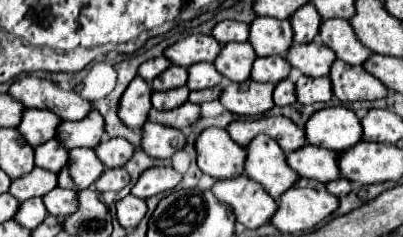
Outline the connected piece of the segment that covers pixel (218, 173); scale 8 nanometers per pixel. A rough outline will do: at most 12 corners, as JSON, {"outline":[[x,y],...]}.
{"outline":[[223,128],[195,140],[201,172],[215,180],[243,174],[245,148]]}

